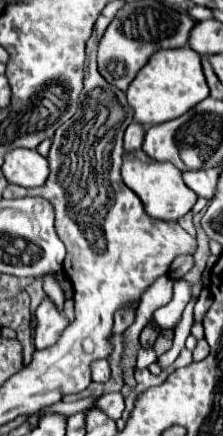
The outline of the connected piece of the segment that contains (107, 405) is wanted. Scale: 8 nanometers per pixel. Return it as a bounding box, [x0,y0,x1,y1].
[95,392,125,420]

